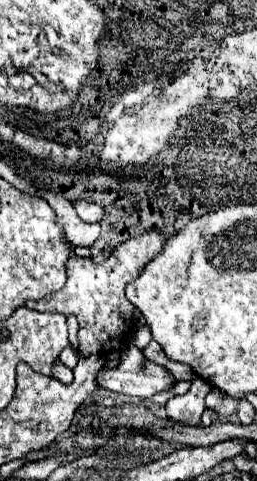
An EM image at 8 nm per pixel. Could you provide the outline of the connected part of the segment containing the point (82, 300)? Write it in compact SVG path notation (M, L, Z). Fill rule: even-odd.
M147 233L147 235L141 235L141 237L135 237L135 239L129 239L121 245L115 247L115 251L109 255L109 259L105 259L103 263L95 265L91 263L91 259L81 259L81 257L71 257L67 261L67 283L63 289L59 289L57 293L51 293L47 295L47 299L39 299L39 301L31 301L31 309L37 309L37 311L57 311L57 313L63 313L63 315L75 315L79 319L79 353L81 357L89 357L89 355L105 355L109 353L111 349L123 349L131 335L135 333L135 307L133 303L129 303L129 299L125 297L125 287L137 279L141 275L141 269L145 269L145 265L163 251L167 243L167 237L161 235L161 233Z

